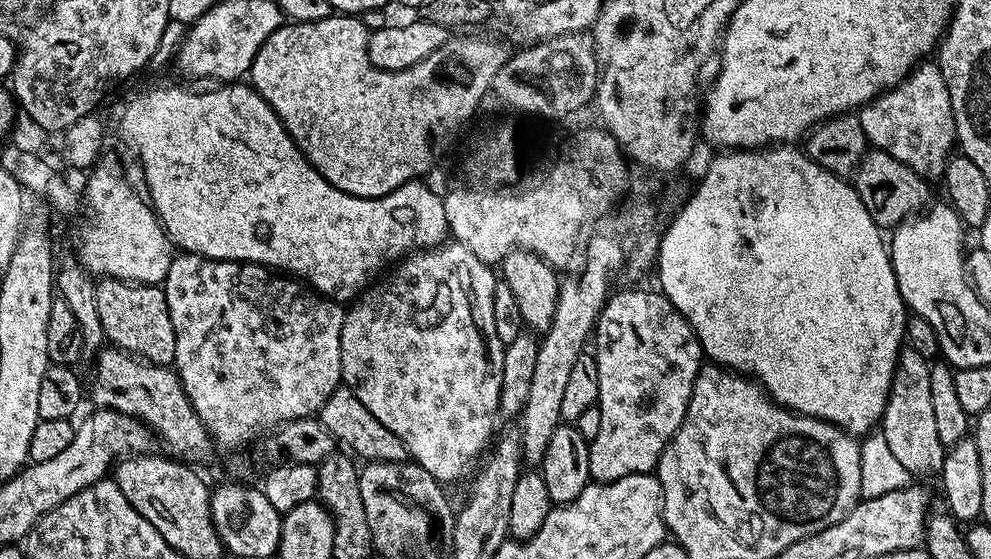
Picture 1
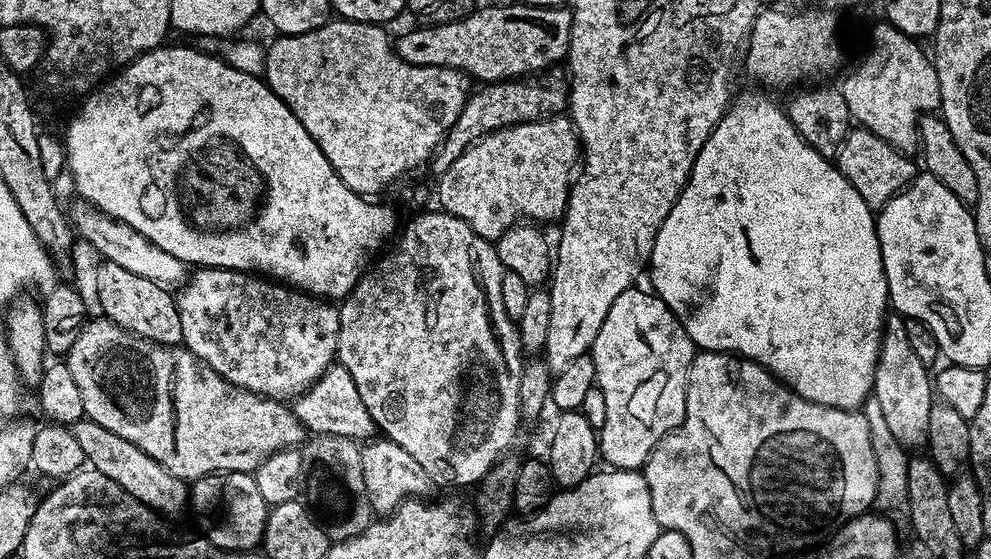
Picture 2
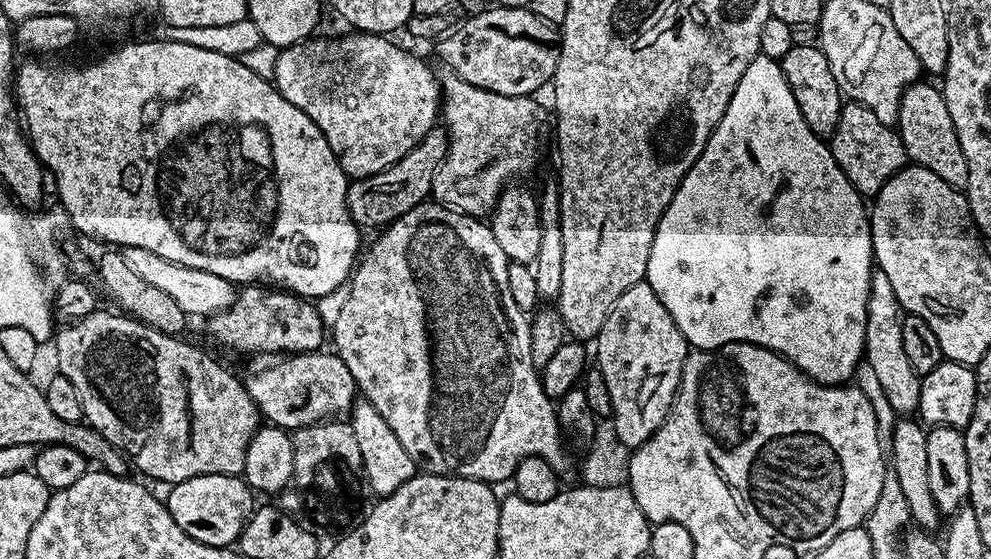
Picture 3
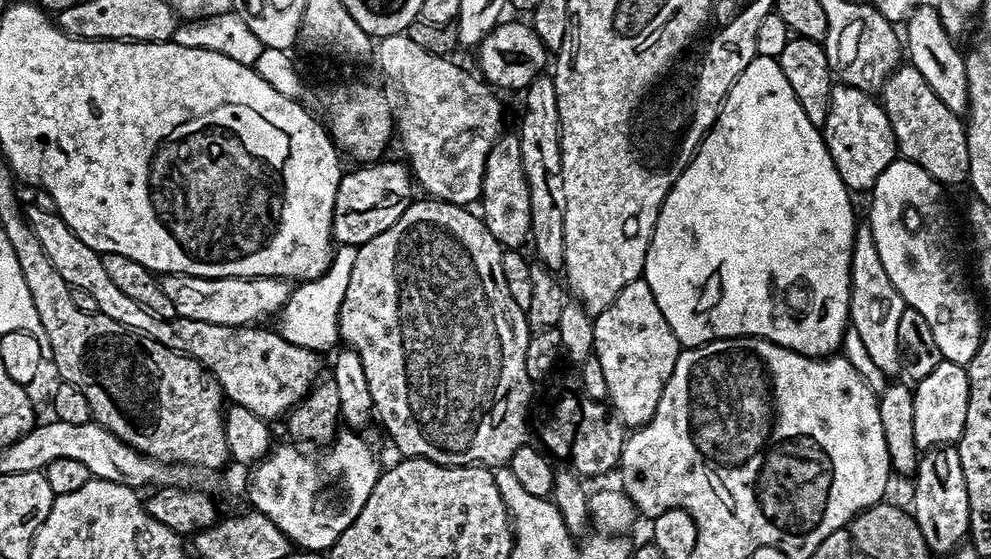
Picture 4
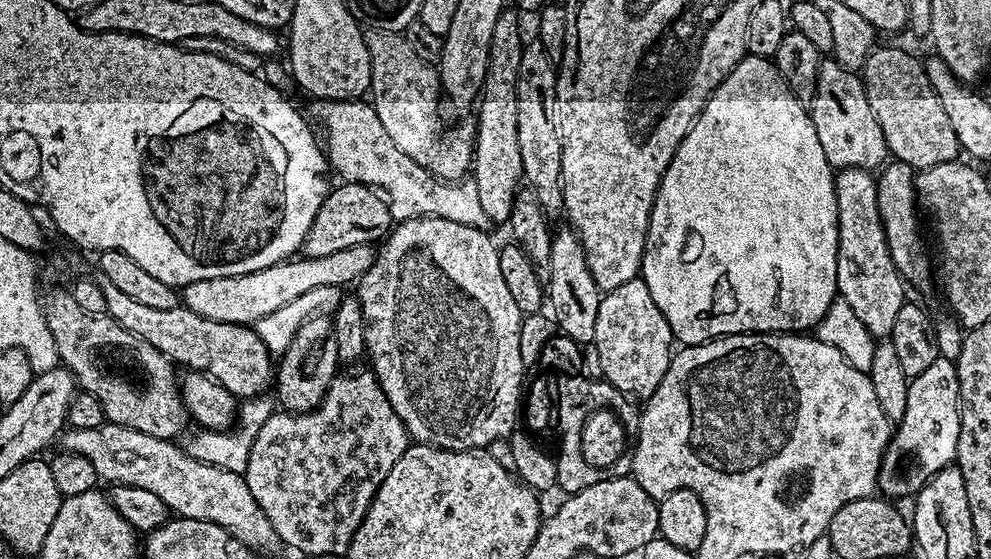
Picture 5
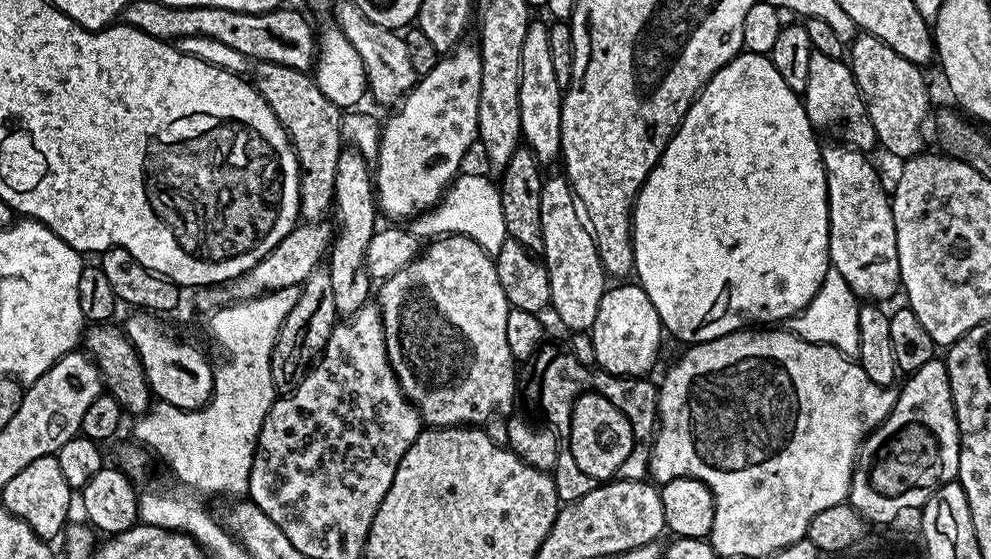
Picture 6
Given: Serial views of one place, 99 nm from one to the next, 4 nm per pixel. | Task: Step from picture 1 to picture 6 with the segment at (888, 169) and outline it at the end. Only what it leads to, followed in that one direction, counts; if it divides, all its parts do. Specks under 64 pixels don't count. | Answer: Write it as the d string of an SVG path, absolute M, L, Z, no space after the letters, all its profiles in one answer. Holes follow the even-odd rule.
M810 54L810 74L806 77L806 90L802 94L804 109L810 118L812 127L821 133L833 132L835 139L849 148L857 148L865 154L877 147L874 122L870 122L868 108L860 94L860 87L851 67L844 60L826 58L826 54ZM824 131L824 132L823 132Z

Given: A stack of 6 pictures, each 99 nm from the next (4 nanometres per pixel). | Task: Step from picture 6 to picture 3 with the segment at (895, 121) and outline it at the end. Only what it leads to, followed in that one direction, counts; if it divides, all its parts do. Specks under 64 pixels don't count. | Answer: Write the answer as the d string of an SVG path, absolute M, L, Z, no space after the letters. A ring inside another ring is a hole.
M917 82L902 94L898 131L909 161L921 164L926 170L934 170L942 182L961 190L967 189L970 178L970 166L966 166L966 154L958 142L958 130L954 130L954 121L950 119L950 110L946 110L943 91L932 84Z

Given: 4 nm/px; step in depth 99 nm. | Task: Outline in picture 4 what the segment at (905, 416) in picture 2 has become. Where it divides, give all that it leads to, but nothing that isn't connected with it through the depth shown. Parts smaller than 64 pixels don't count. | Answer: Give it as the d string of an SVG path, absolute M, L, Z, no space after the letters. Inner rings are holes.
M857 227L854 246L852 247L852 266L850 268L850 310L848 319L850 327L858 330L862 343L870 354L870 359L878 365L889 378L901 375L900 355L898 354L898 321L905 310L902 294L894 290L886 266L882 266L882 254L878 254L876 239L871 227Z

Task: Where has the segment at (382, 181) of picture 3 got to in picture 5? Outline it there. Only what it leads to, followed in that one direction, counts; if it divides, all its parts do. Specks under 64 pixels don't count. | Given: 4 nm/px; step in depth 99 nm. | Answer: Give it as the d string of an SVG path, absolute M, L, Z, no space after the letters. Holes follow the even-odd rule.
M340 182L337 185L325 196L318 214L314 214L314 222L304 239L305 257L326 258L350 246L372 244L379 241L393 223L389 201L377 189L364 184Z

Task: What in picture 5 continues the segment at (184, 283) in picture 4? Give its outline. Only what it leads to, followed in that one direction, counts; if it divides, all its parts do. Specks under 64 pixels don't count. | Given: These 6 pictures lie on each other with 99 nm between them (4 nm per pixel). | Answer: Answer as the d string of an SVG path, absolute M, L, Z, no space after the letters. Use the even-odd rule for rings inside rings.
M363 244L338 250L338 254L330 254L326 258L289 258L266 270L254 270L250 274L190 282L183 285L182 304L194 310L194 314L202 314L202 318L207 320L255 326L259 320L266 318L266 314L274 314L274 310L286 306L286 302L294 302L294 298L302 298L302 294L310 290L322 286L340 288L351 280L352 283L359 281L362 273L371 266L373 255L373 245Z

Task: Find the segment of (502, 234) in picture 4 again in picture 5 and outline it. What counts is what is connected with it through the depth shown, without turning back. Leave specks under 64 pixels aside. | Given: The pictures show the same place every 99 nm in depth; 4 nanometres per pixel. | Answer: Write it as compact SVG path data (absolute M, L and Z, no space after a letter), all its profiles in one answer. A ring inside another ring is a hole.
M505 10L500 13L498 22L494 22L494 38L490 38L490 58L484 84L480 88L476 117L476 146L472 149L471 179L476 181L479 202L486 213L486 218L493 225L507 225L510 210L514 206L514 198L522 187L522 153L518 147L518 62L522 62L525 37L520 37L521 17L515 11Z

